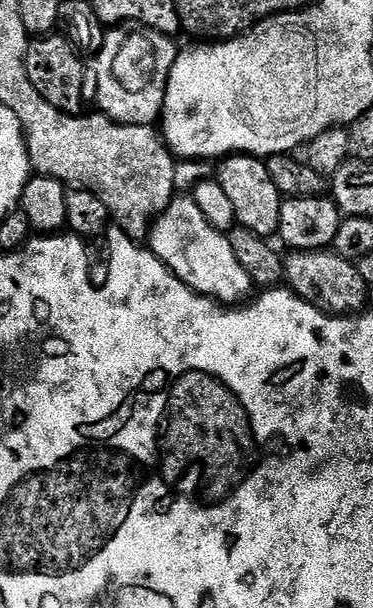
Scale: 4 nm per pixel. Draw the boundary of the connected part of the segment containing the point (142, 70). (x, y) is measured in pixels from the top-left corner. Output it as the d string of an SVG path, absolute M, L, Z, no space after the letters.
M142 24L110 27L96 53L98 109L120 124L156 125L165 109L171 66L177 61L179 48L173 43L170 37Z

